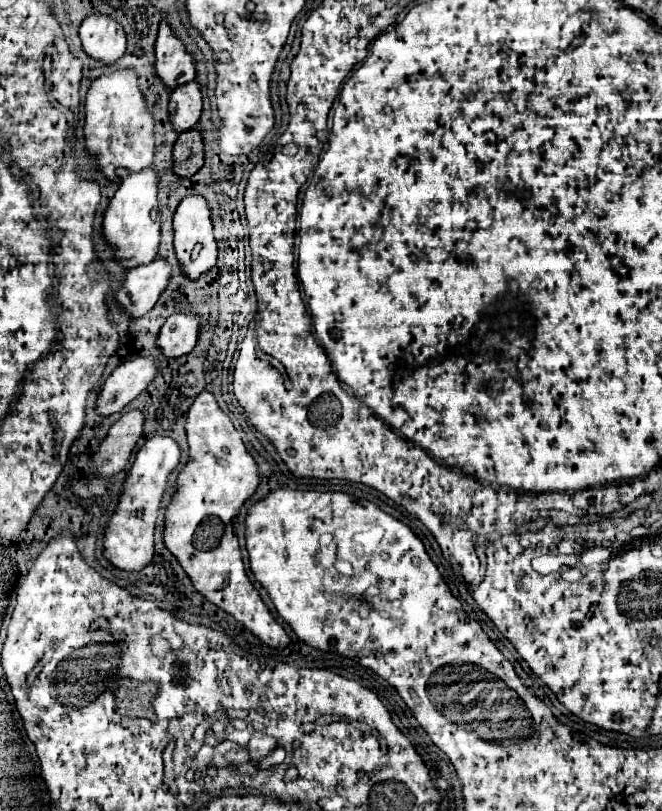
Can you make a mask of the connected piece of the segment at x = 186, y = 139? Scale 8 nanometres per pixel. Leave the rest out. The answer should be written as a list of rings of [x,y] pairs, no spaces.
[[[189,129],[179,133],[173,149],[173,167],[181,177],[191,177],[203,167],[205,143],[199,129]]]

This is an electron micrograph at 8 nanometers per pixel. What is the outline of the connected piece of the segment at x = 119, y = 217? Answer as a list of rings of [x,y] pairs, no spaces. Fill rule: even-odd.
[[[153,167],[141,169],[137,173],[125,173],[121,177],[121,185],[111,199],[105,219],[103,219],[103,235],[115,247],[115,257],[129,269],[135,265],[149,263],[155,259],[161,239],[161,223],[159,223],[159,173]]]

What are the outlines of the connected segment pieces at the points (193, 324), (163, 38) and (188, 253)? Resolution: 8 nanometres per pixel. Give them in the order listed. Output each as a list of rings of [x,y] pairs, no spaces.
[[[173,313],[159,331],[159,347],[167,357],[191,353],[199,337],[199,313]]]
[[[165,19],[159,25],[155,57],[157,73],[169,89],[175,89],[177,85],[195,79],[195,59]]]
[[[187,195],[179,203],[179,207],[175,211],[175,219],[173,219],[173,229],[175,229],[175,253],[181,263],[183,273],[187,277],[197,279],[199,275],[203,275],[205,271],[209,271],[217,263],[219,247],[217,247],[217,239],[213,235],[211,209],[209,209],[209,203],[205,201],[203,195]]]

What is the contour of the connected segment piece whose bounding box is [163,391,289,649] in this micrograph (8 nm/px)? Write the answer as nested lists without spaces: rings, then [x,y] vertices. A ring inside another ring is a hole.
[[[209,391],[197,395],[187,413],[185,429],[189,461],[177,477],[177,493],[165,511],[165,547],[177,557],[203,597],[233,615],[267,647],[285,649],[289,637],[273,619],[257,589],[245,575],[239,541],[233,533],[233,517],[239,513],[243,503],[255,495],[261,483],[257,461],[249,455],[231,419],[221,411]]]

